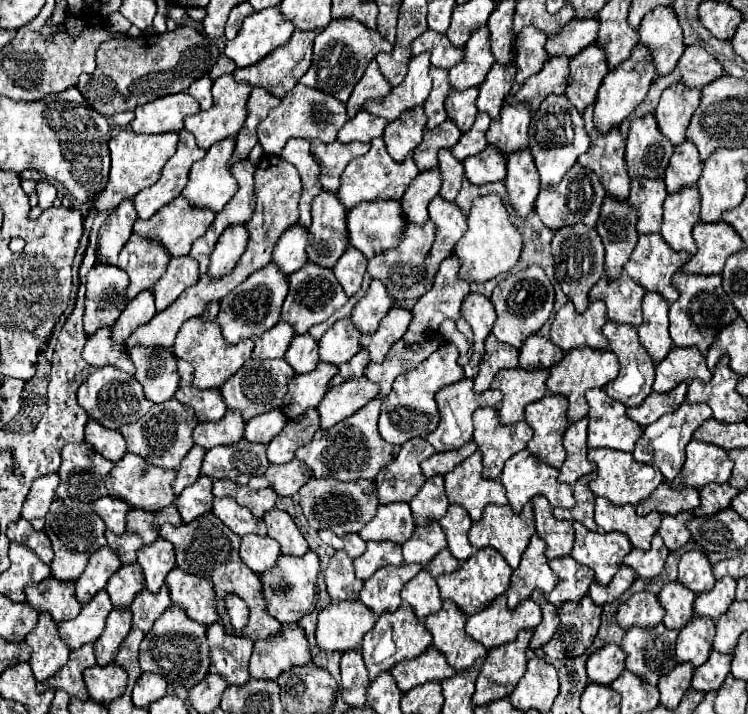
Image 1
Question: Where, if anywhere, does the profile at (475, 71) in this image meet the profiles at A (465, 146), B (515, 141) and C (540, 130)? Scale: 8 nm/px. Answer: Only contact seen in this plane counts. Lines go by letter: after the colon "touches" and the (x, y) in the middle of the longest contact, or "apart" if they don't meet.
A: apart
B: apart
C: apart

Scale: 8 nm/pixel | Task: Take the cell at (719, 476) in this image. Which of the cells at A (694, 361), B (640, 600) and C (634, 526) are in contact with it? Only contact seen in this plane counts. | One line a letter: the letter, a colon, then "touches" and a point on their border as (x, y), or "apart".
A: apart
B: apart
C: apart

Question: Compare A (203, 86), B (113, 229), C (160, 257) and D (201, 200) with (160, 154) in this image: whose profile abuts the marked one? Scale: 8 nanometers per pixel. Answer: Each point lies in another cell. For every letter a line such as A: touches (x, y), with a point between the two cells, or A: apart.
A: apart
B: touches (121, 202)
C: apart
D: apart

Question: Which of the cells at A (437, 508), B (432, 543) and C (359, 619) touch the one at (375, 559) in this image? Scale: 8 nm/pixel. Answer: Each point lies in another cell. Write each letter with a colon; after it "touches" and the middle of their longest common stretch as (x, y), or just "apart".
A: apart
B: touches (401, 553)
C: apart

